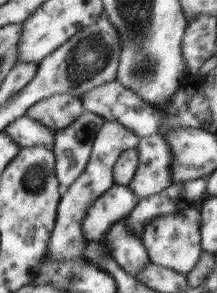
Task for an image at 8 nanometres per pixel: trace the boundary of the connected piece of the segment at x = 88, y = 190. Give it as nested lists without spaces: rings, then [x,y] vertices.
[[[104,121],[98,134],[93,140],[91,155],[84,169],[84,172],[75,180],[63,196],[57,206],[55,227],[53,228],[48,246],[47,256],[55,261],[70,260],[82,257],[82,251],[86,240],[81,229],[82,219],[87,208],[92,206],[101,194],[104,194],[115,182],[113,179],[113,168],[117,158],[128,149],[136,149],[139,143],[139,136],[132,132],[126,125],[114,121]]]

